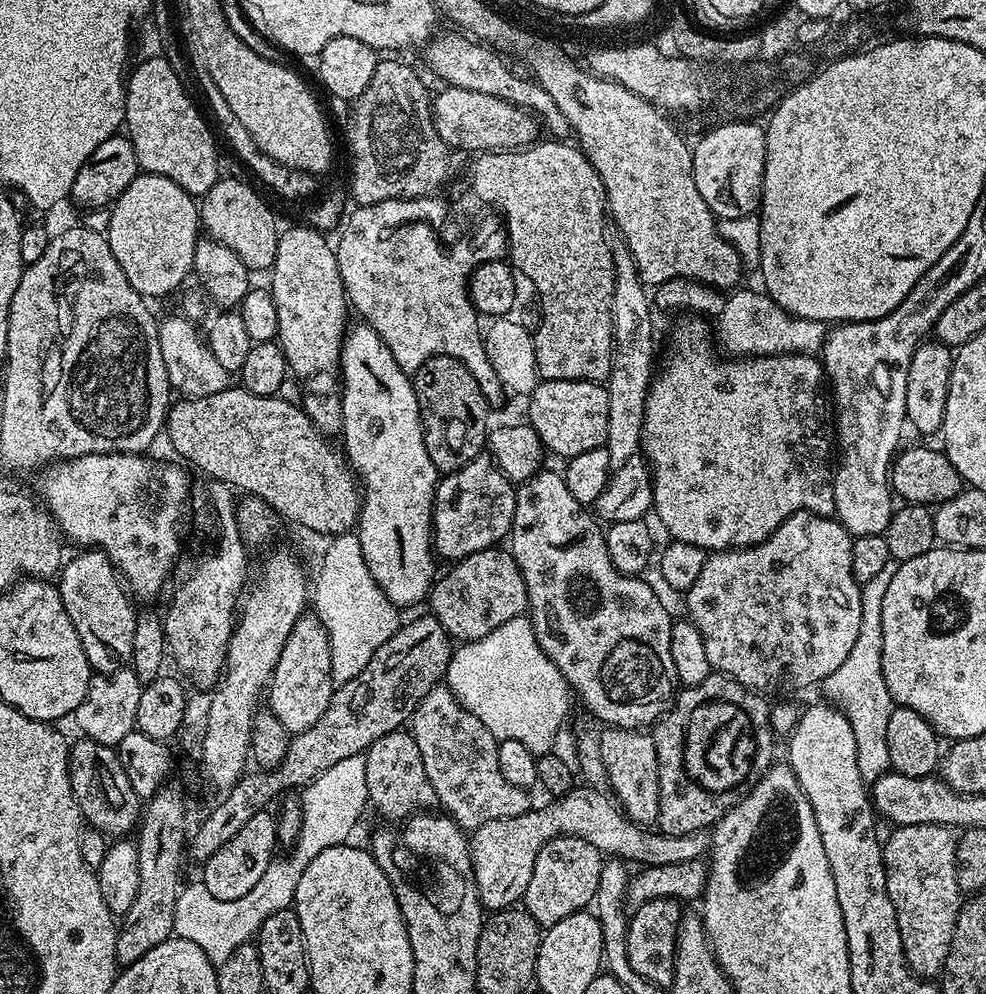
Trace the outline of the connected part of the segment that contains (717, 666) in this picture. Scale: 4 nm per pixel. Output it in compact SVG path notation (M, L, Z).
M799 512L786 518L786 522L782 522L782 526L778 526L778 530L774 530L774 534L770 534L770 538L766 538L761 544L753 544L751 548L730 548L723 552L712 552L704 561L702 574L698 574L698 579L686 591L686 616L698 630L698 634L702 634L706 658L710 658L712 669L723 672L725 676L733 676L742 686L761 694L788 692L791 688L808 688L811 684L819 685L830 674L834 674L834 670L838 670L838 666L846 662L850 649L858 639L858 626L862 626L862 585L852 569L853 539L851 533L847 532L836 518L819 516L813 512Z

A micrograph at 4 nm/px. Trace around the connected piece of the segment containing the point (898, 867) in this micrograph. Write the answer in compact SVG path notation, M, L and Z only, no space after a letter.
M915 824L896 826L891 829L888 840L883 841L886 890L898 918L898 930L902 934L904 960L915 975L921 978L936 978L943 973L944 963L950 954L952 939L956 933L958 914L962 907L962 893L958 886L960 877L956 862L956 841L951 827L943 824Z

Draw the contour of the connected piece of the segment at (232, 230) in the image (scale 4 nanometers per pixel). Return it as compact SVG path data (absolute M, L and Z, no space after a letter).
M227 176L216 180L214 186L210 186L210 190L199 201L201 229L211 239L232 245L238 258L242 258L249 270L271 269L280 241L276 216L272 213L271 206L246 181Z

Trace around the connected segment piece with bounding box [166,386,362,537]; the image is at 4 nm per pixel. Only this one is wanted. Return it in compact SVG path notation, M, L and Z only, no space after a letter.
M231 386L208 397L177 399L168 410L166 436L168 432L168 440L181 461L189 460L184 462L220 480L216 482L221 485L241 488L241 493L260 497L290 525L308 526L330 537L353 531L360 518L362 489L345 453L318 431L299 403L291 404L282 397L259 396L250 394L243 386Z

